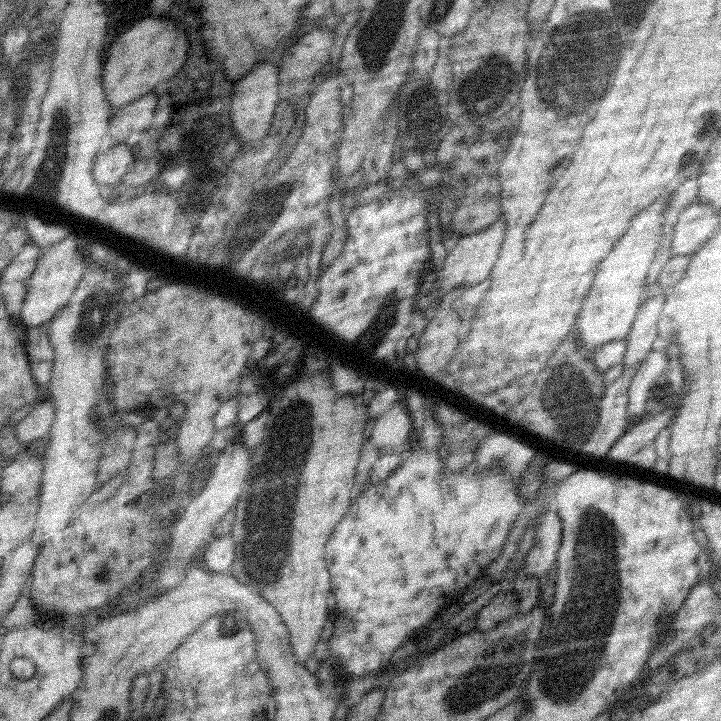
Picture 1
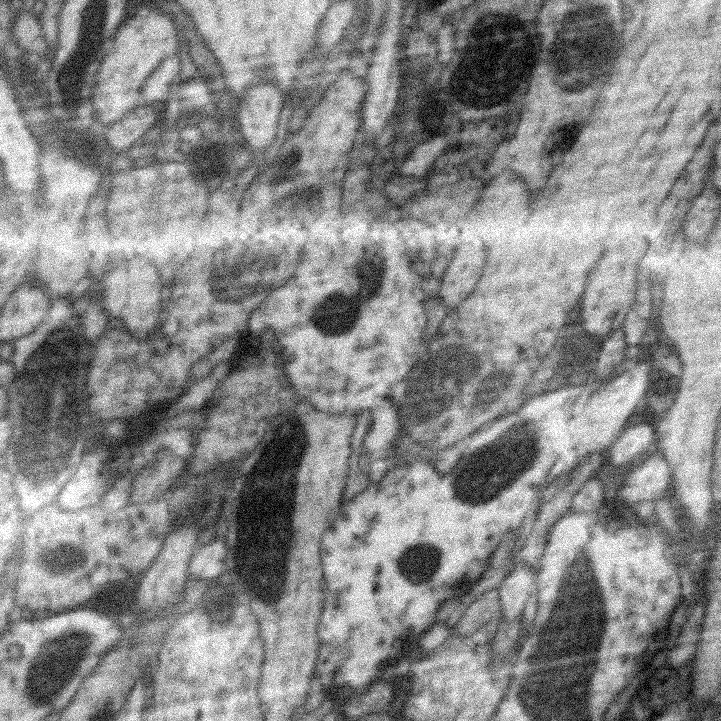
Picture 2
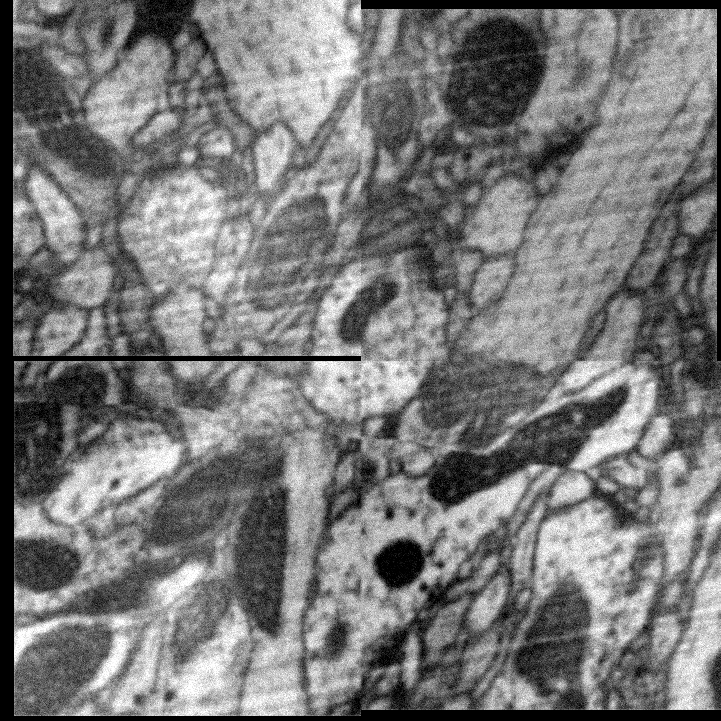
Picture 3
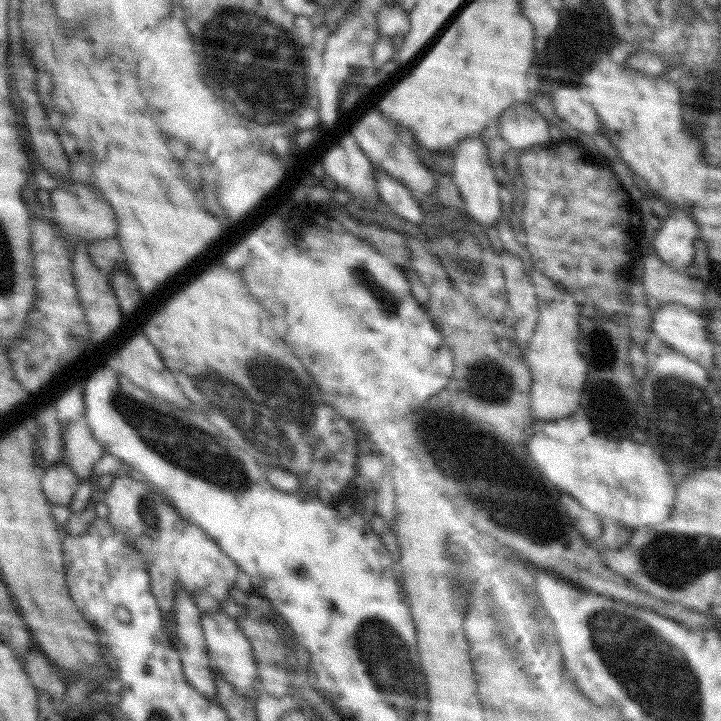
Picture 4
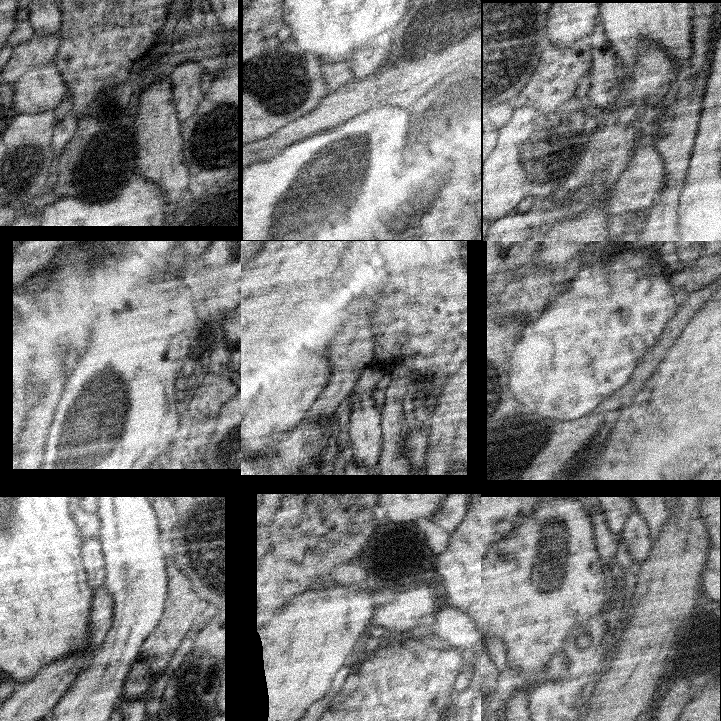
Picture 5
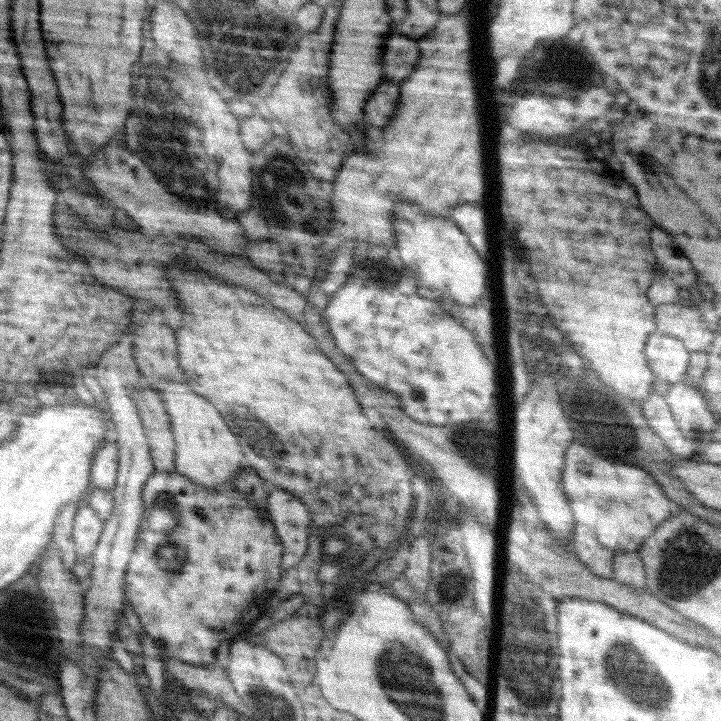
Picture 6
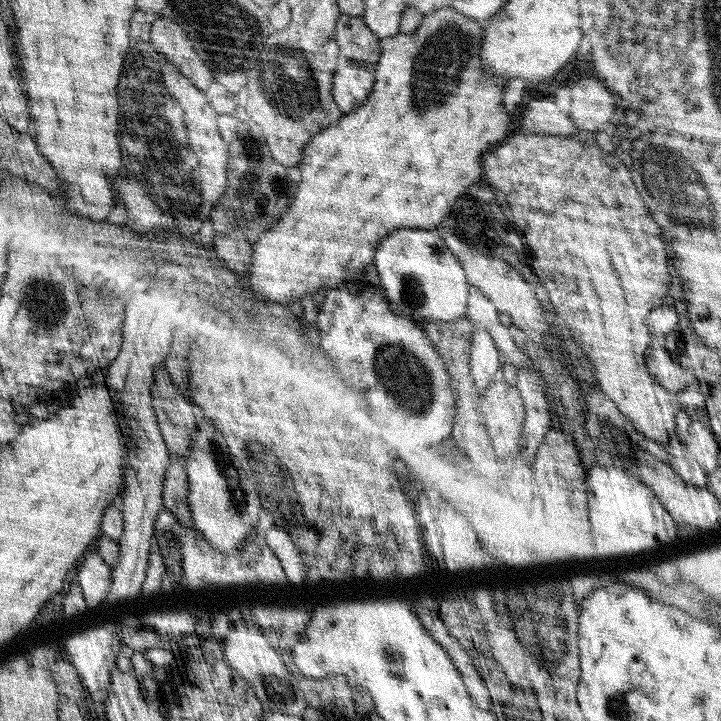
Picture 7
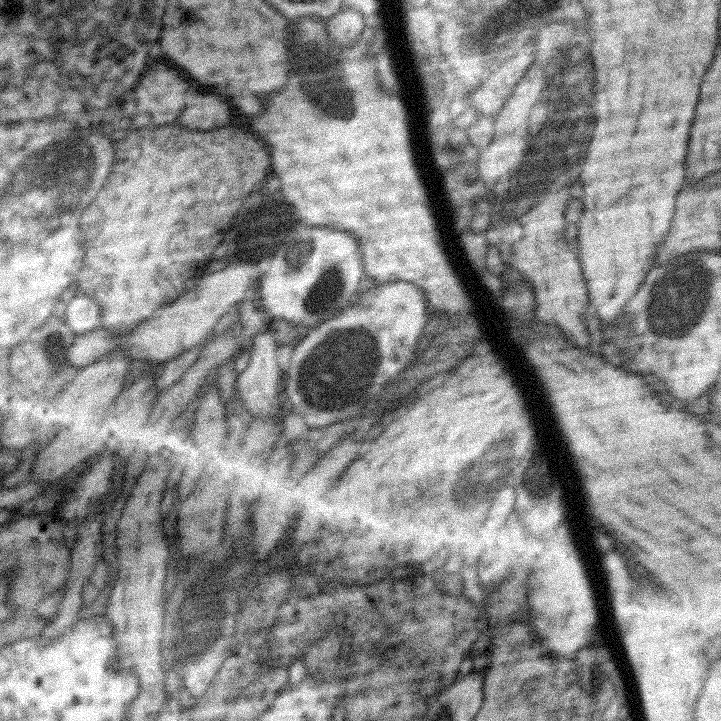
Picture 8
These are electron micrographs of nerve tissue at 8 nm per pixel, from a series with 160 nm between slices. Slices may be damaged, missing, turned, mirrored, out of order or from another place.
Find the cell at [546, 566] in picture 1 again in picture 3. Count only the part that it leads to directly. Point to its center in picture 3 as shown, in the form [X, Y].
[486, 607]

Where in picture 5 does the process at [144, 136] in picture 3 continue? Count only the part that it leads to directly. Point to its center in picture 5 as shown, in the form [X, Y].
[407, 608]

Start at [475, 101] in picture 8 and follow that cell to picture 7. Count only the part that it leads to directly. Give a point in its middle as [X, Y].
[167, 37]

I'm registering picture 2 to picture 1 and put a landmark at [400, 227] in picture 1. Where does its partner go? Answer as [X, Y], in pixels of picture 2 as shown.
[410, 206]

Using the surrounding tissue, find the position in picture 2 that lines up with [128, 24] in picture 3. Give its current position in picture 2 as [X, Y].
[112, 16]

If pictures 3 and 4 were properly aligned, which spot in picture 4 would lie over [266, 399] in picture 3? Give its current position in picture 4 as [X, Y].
[475, 387]

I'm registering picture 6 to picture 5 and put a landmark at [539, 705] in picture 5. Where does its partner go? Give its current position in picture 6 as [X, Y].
[180, 683]

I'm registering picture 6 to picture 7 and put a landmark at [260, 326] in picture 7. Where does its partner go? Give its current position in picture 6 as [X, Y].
[282, 319]

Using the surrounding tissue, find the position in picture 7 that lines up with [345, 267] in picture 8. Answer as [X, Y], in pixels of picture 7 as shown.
[399, 275]

